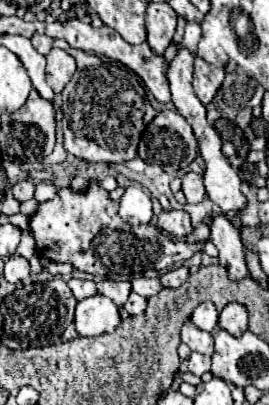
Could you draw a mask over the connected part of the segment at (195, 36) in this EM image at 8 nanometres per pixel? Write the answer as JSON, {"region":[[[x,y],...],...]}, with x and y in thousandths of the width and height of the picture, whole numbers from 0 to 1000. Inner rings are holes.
{"region":[[[691,52],[684,62],[684,101],[677,111],[699,116],[714,131],[729,131],[729,111],[743,101],[743,57],[721,57],[721,52]]]}

